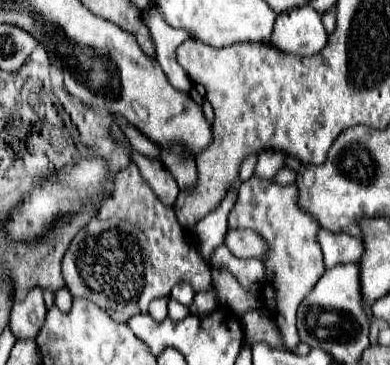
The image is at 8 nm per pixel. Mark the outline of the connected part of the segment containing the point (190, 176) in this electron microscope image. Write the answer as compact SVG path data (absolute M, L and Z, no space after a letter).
M162 149L162 159L166 169L174 175L180 191L190 191L196 183L198 183L198 171L194 165L194 159L182 159L178 157L180 151L172 151L172 149Z

